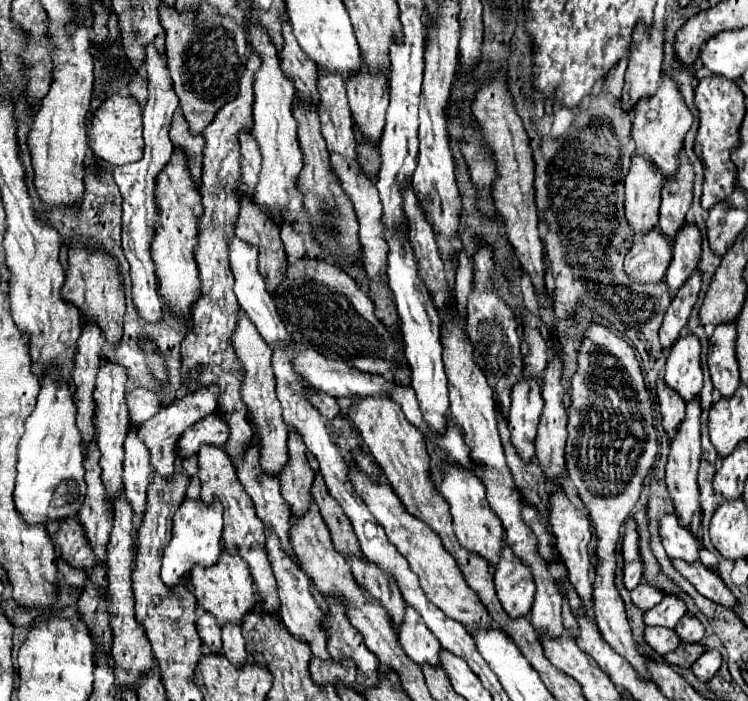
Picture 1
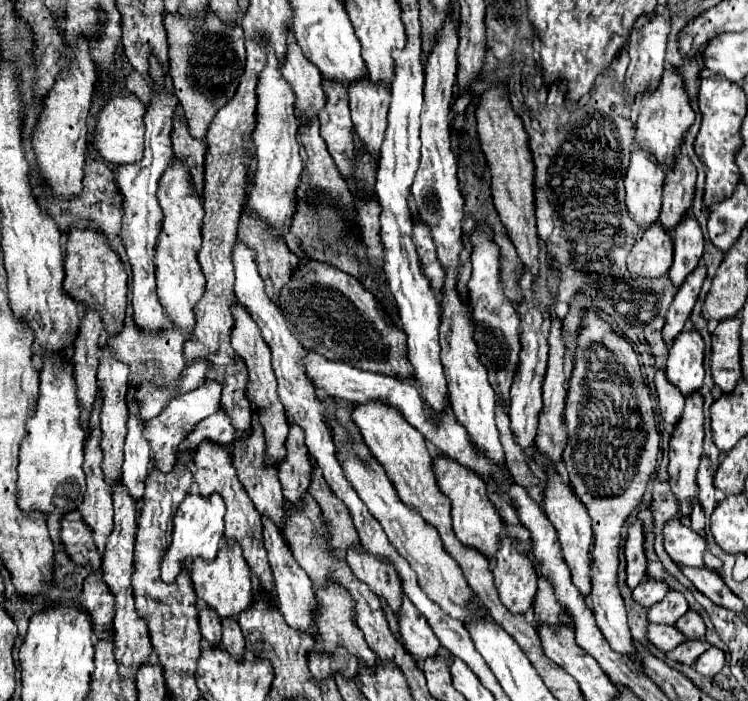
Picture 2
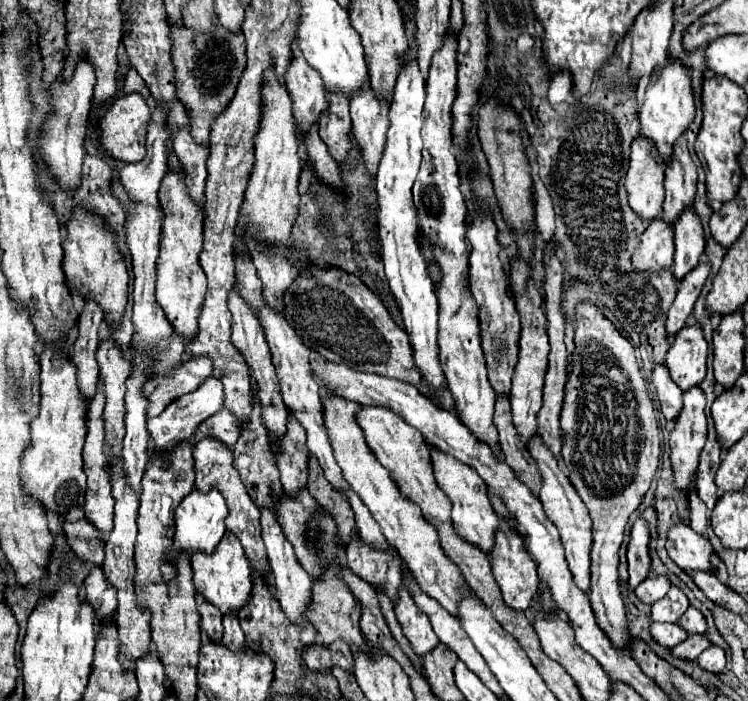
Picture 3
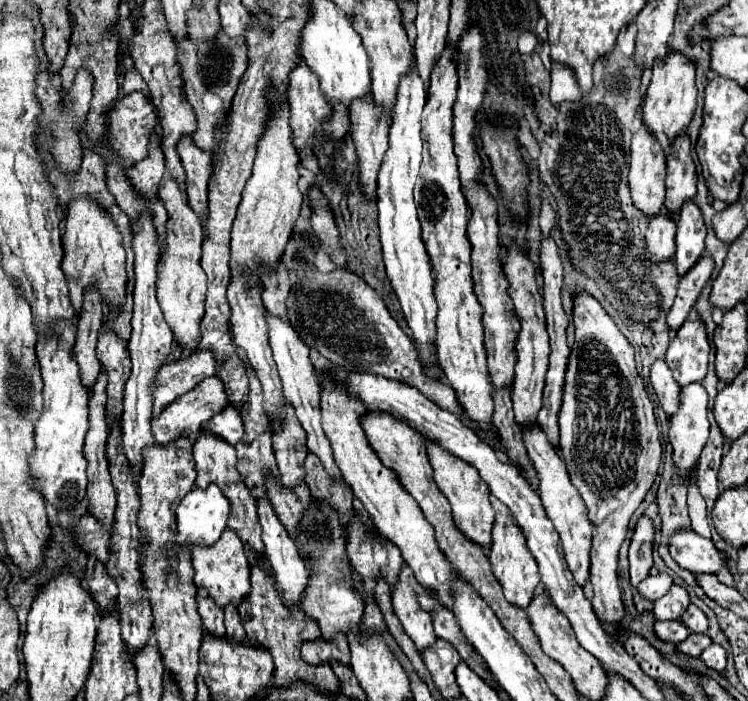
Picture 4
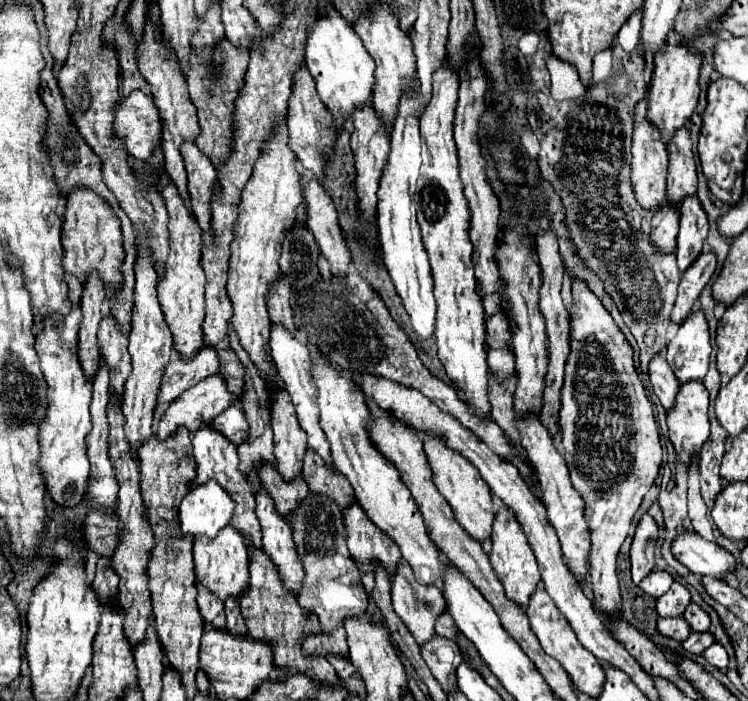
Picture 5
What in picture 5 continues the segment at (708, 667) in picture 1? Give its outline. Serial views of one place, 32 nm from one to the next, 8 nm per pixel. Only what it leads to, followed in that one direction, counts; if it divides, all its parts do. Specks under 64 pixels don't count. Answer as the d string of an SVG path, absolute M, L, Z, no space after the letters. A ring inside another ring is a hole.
M714 642L710 648L706 648L704 658L706 658L710 664L714 664L714 666L718 666L718 668L722 668L722 670L726 670L728 660L730 660L726 648L724 648L720 642Z

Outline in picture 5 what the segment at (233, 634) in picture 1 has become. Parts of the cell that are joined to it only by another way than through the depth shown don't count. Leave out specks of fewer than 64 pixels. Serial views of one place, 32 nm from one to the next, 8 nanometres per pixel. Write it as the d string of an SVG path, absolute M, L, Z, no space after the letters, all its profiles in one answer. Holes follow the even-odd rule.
M236 596L226 598L226 628L236 634L246 634L246 620L240 612L240 602Z

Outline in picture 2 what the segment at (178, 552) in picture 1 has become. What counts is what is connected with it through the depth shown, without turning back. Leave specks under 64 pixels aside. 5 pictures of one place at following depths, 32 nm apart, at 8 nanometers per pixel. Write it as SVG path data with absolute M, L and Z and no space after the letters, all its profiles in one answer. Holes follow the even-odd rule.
M188 494L182 504L178 506L174 514L174 534L172 534L172 544L166 550L166 556L162 560L162 580L170 582L174 580L180 570L182 562L192 564L196 556L202 558L212 558L218 552L220 540L224 536L224 514L226 514L226 504L218 494L202 496L202 494Z

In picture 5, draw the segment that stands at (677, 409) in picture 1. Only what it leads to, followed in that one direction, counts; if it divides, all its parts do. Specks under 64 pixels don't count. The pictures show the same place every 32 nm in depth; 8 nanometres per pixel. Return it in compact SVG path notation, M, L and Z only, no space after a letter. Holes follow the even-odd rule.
M656 354L650 364L648 364L648 376L650 376L650 384L654 388L654 394L660 398L662 406L668 410L674 404L676 392L680 388L678 378L674 376L672 368L668 366L668 360L660 354Z

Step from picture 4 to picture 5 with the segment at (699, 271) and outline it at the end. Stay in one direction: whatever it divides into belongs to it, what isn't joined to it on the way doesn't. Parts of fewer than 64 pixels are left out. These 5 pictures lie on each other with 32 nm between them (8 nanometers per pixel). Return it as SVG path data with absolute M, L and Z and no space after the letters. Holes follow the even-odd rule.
M704 250L698 260L694 260L694 264L682 272L682 282L678 288L678 298L672 310L672 320L674 322L682 322L690 310L694 308L702 288L708 284L708 280L712 278L716 270L716 254L712 250Z

